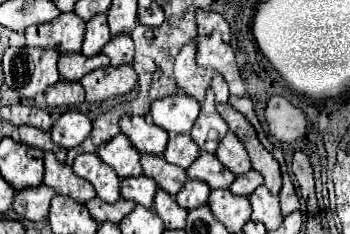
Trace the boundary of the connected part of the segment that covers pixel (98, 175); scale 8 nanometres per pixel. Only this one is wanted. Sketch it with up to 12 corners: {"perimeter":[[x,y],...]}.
{"perimeter":[[79,154],[73,172],[101,200],[117,202],[121,178],[99,156]]}

